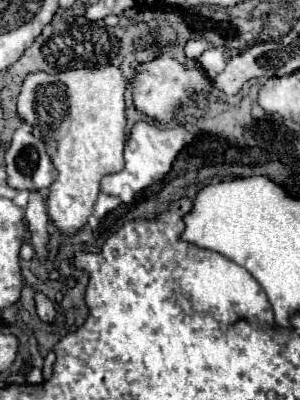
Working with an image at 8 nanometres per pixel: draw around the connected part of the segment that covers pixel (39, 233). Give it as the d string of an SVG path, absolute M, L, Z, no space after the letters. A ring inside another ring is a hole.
M39 191L31 193L29 205L25 207L25 219L29 223L33 247L39 255L39 259L45 261L45 257L47 257L47 221L49 221L49 217L47 217L47 209L45 209L45 203L43 203Z

